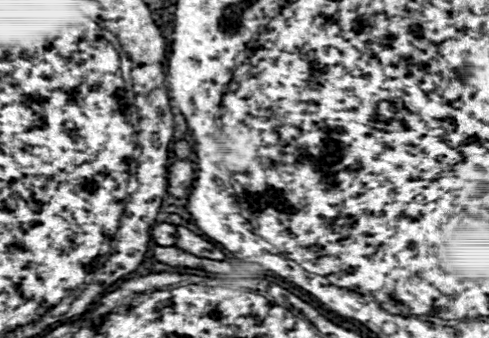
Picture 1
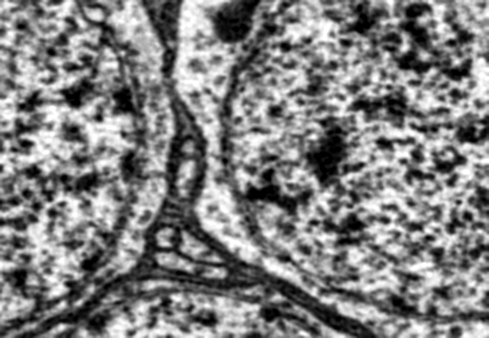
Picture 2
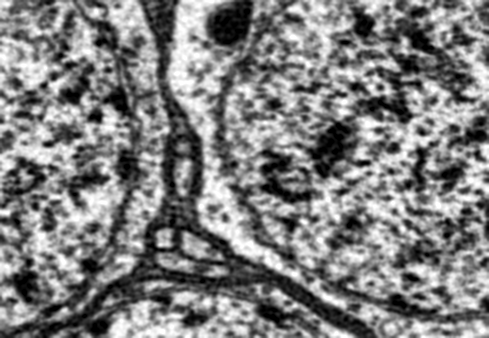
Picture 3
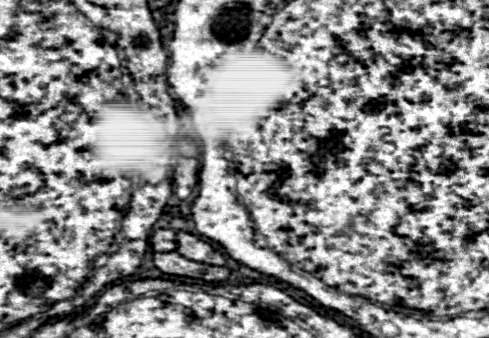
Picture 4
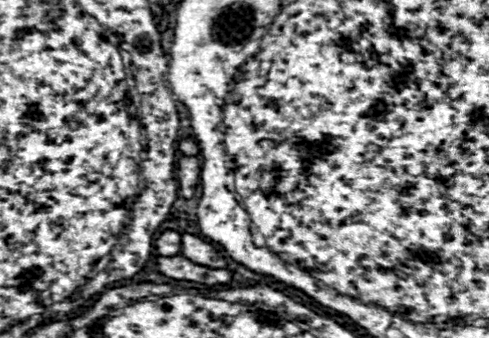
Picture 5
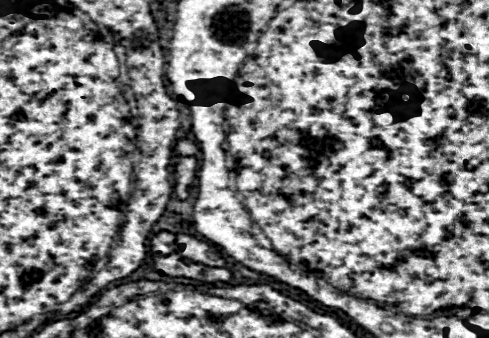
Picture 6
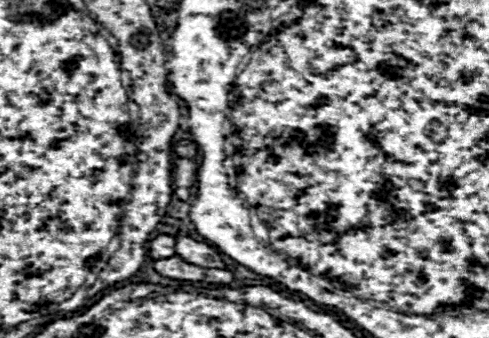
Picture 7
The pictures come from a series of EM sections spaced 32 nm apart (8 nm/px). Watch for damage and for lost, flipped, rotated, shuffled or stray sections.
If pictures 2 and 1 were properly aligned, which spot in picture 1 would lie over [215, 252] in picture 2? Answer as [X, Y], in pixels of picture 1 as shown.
[216, 249]

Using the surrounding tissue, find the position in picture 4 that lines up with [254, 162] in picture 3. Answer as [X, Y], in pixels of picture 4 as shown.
[255, 166]

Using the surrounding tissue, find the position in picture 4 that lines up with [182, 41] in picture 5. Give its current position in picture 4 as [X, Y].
[182, 37]

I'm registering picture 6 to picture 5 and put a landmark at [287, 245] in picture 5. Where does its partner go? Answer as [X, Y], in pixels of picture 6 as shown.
[293, 247]

